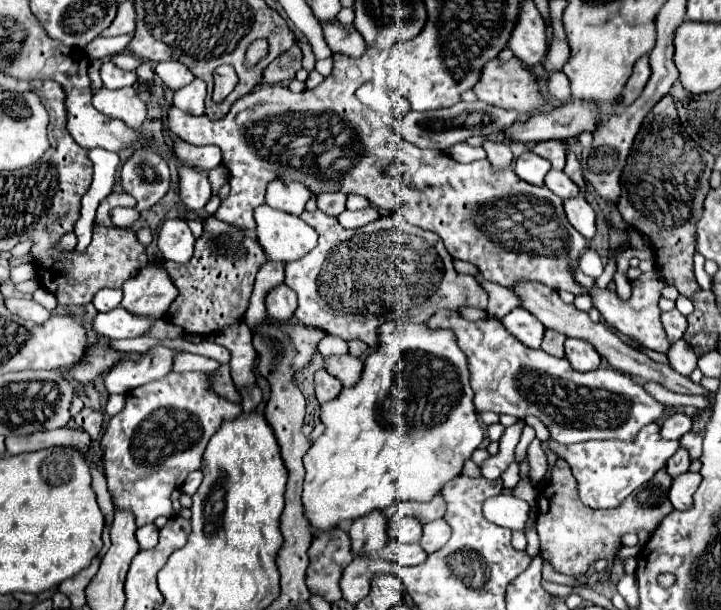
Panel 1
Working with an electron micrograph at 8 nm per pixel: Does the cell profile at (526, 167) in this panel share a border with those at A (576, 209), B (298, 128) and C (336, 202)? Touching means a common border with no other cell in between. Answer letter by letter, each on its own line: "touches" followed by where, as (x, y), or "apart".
A: apart
B: touches (525, 180)
C: apart

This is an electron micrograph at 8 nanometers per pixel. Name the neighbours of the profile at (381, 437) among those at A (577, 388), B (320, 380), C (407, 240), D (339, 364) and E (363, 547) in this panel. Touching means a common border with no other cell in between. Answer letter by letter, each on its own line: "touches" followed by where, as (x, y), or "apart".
A: touches (467, 369)
B: touches (333, 398)
C: touches (380, 327)
D: touches (358, 380)
E: touches (367, 514)

